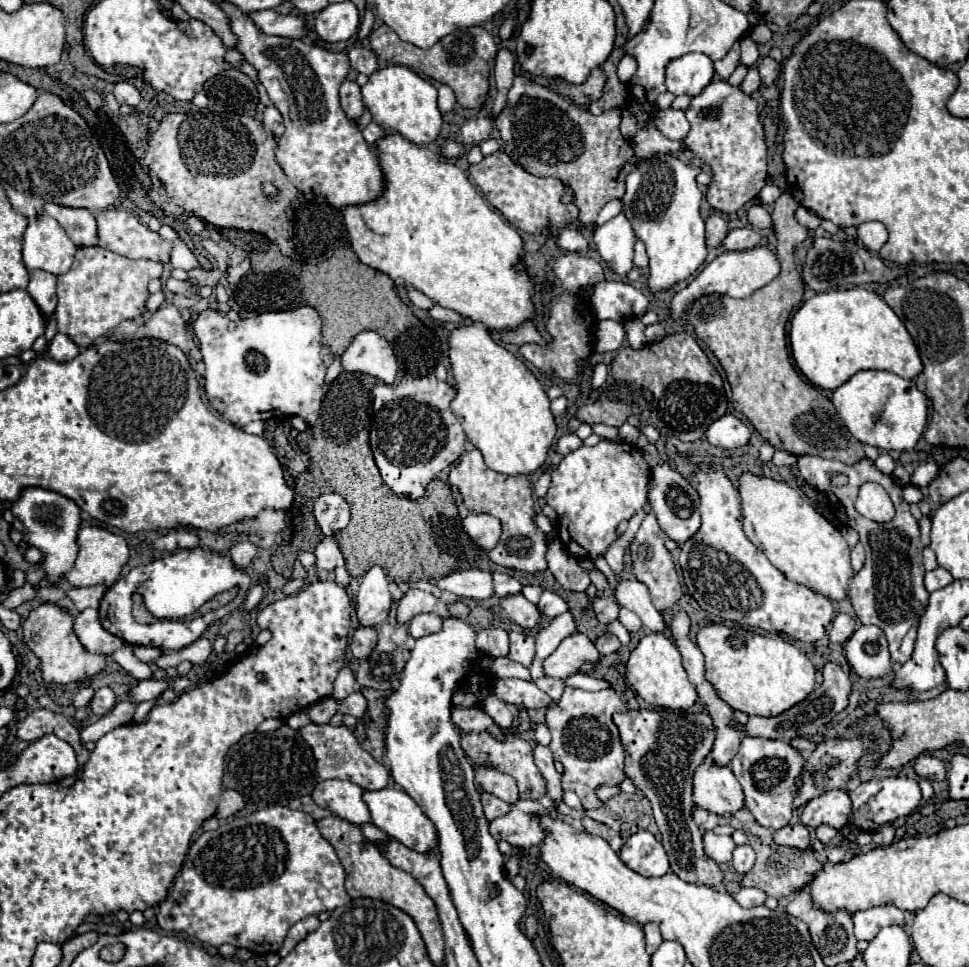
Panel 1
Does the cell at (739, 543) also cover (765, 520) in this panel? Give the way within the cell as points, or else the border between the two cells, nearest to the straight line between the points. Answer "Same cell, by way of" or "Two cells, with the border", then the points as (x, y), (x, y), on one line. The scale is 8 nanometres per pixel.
Two cells, with the border (738, 491), (743, 511), (743, 530), (747, 538), (785, 576)

